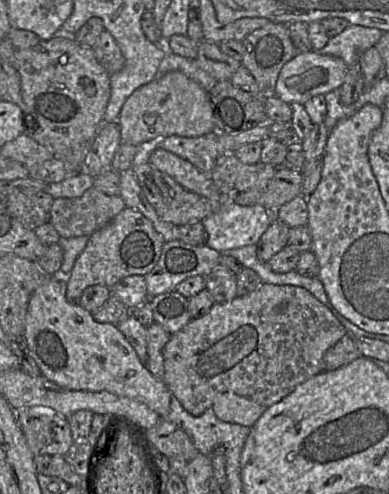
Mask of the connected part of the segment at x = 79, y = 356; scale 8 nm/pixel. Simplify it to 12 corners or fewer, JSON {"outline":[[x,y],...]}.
{"outline":[[35,290],[24,347],[66,389],[107,391],[167,419],[172,394],[116,325]]}

